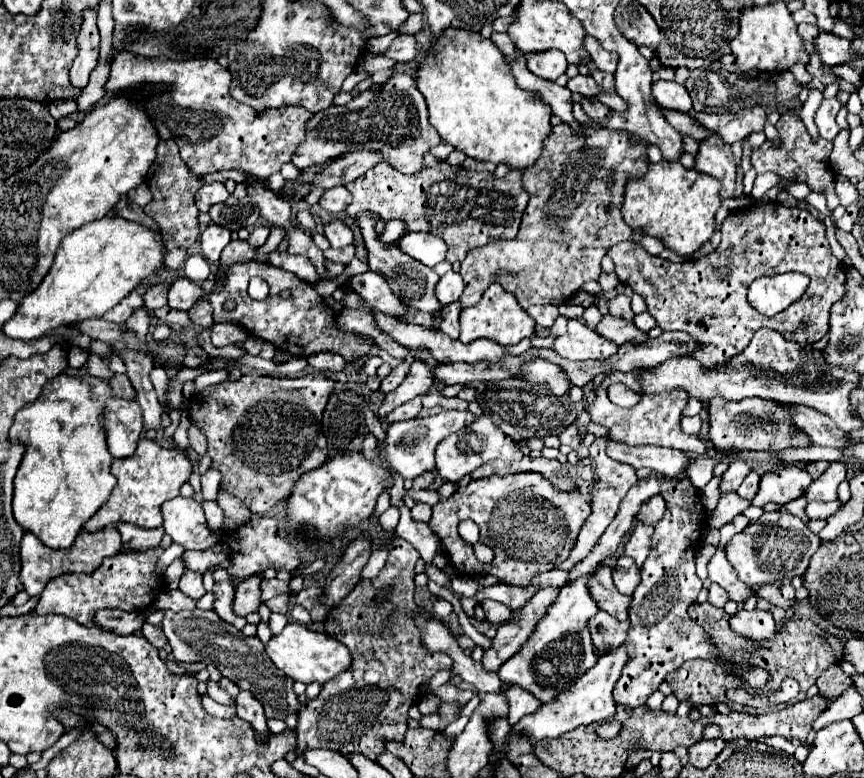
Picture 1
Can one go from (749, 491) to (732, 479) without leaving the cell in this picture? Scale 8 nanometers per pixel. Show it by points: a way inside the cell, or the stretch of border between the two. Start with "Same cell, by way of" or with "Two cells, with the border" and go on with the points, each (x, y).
Two cells, with the border (736, 492), (738, 490), (738, 487), (740, 487), (740, 485), (742, 485), (742, 483), (744, 482), (744, 479), (753, 471)

